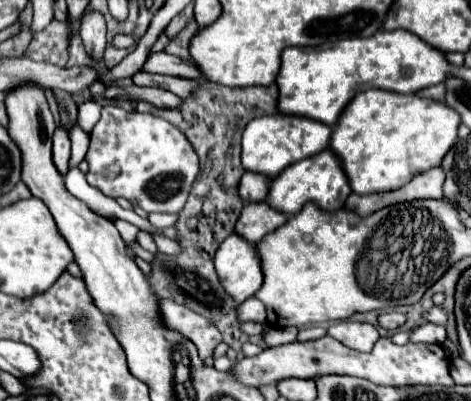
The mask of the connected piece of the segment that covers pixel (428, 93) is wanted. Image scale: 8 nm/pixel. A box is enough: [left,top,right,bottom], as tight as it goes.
[417,83,445,101]

